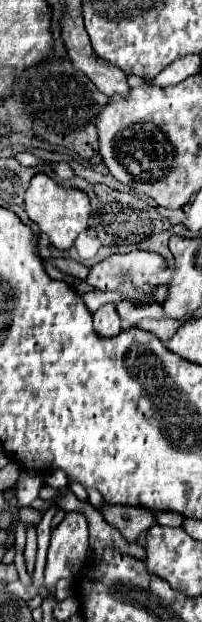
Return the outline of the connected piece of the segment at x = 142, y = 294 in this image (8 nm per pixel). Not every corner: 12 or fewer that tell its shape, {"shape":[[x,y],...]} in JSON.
{"shape":[[158,253],[110,255],[90,269],[88,285],[148,305],[168,269]]}

